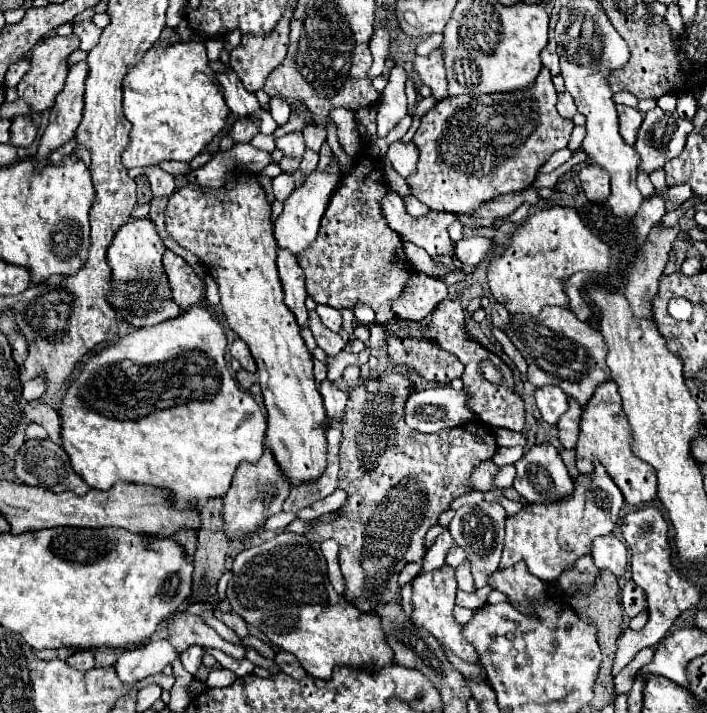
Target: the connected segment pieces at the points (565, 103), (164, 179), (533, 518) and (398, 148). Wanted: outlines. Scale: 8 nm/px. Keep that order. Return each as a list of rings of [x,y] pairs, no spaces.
[[[566,91],[558,93],[558,105],[556,107],[558,107],[558,113],[566,119],[572,119],[576,115],[576,105],[572,101],[572,95],[568,95]]]
[[[152,165],[146,169],[146,177],[150,181],[150,187],[152,187],[152,195],[154,197],[170,197],[176,189],[176,183],[174,183],[174,177],[166,171],[162,171],[158,165]]]
[[[600,461],[592,463],[596,465],[592,473],[580,473],[580,477],[574,479],[572,495],[554,503],[524,505],[516,515],[506,517],[506,539],[500,561],[502,569],[524,561],[528,571],[538,579],[556,581],[568,565],[590,553],[594,537],[612,533],[614,525],[620,521],[624,497]]]
[[[396,141],[396,143],[390,145],[386,157],[390,159],[392,167],[394,167],[402,177],[408,177],[408,173],[412,173],[414,167],[416,167],[416,157],[418,157],[418,155],[416,155],[414,143],[404,145],[402,141]]]

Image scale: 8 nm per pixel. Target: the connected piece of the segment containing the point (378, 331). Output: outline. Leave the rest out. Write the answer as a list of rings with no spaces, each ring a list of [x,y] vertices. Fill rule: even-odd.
[[[374,321],[374,323],[370,325],[370,339],[368,339],[368,347],[370,347],[370,349],[374,349],[374,351],[378,351],[378,349],[384,349],[384,347],[386,347],[384,327],[382,327],[378,321]]]

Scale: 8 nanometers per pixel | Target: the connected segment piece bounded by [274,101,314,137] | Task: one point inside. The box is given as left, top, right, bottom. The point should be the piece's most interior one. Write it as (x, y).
(301, 117)

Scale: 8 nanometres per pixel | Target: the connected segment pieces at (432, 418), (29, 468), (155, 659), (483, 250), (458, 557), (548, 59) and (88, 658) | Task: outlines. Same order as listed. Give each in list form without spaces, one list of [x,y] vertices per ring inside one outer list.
[[[438,385],[412,393],[406,401],[406,423],[420,433],[438,433],[476,419],[468,405],[468,393]]]
[[[26,441],[14,465],[16,477],[26,485],[38,485],[48,491],[88,493],[88,485],[70,467],[68,455],[60,445],[46,441]]]
[[[148,639],[144,645],[140,645],[140,649],[128,649],[128,653],[120,653],[118,655],[118,663],[114,667],[116,667],[116,673],[118,673],[120,681],[124,685],[132,685],[136,681],[142,681],[142,679],[154,675],[154,673],[160,673],[176,657],[178,655],[176,655],[174,647],[166,639]]]
[[[472,237],[472,239],[462,239],[456,243],[454,253],[456,259],[462,261],[464,265],[476,265],[480,263],[492,249],[492,241],[486,237]]]
[[[452,545],[446,553],[446,565],[450,565],[450,567],[458,567],[464,559],[466,559],[466,553],[458,545]]]
[[[550,39],[550,41],[548,41],[548,45],[542,49],[540,59],[542,59],[542,63],[544,63],[544,65],[548,65],[548,67],[550,67],[552,75],[560,75],[560,63],[558,63],[558,55],[556,55],[556,41],[554,41],[554,39]]]
[[[92,651],[74,653],[74,655],[70,655],[66,661],[68,661],[70,667],[74,667],[74,669],[78,669],[78,671],[88,671],[88,669],[94,667],[94,655],[92,655]]]

